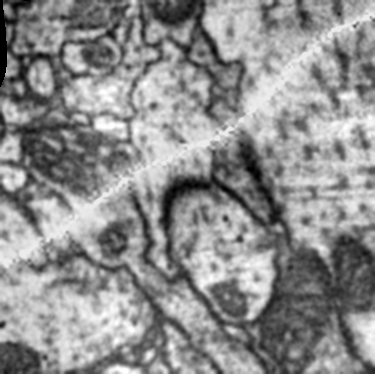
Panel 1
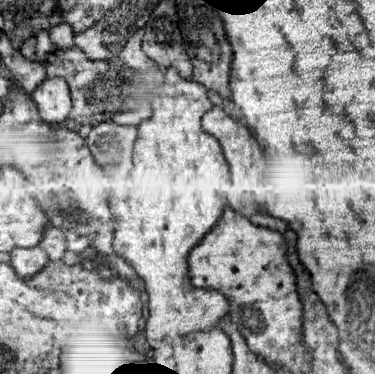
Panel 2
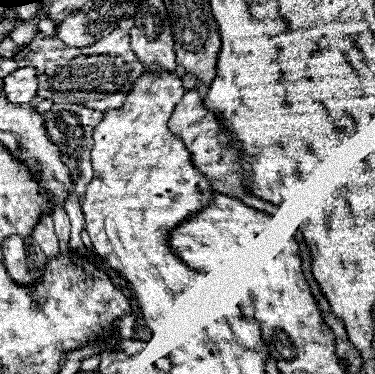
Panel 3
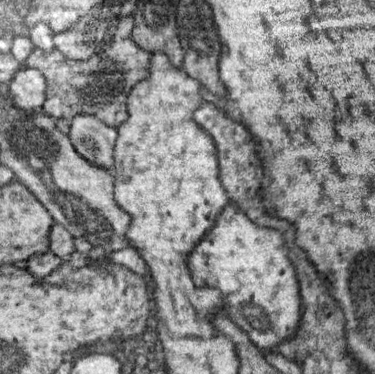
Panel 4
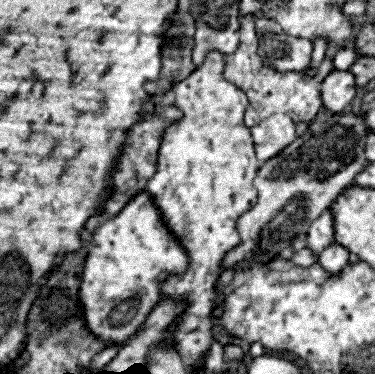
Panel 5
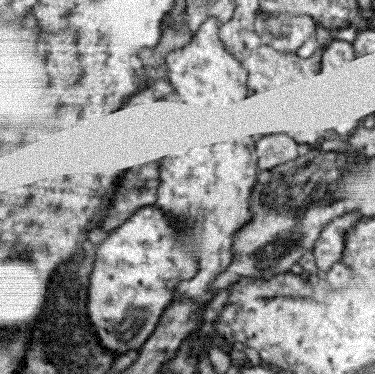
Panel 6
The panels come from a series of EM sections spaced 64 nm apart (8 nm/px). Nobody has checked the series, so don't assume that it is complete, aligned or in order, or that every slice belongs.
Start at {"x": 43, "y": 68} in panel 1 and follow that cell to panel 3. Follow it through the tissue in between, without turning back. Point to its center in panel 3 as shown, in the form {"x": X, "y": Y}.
{"x": 19, "y": 87}

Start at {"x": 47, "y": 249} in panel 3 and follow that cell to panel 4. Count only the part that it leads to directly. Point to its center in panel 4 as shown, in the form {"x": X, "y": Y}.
{"x": 60, "y": 244}

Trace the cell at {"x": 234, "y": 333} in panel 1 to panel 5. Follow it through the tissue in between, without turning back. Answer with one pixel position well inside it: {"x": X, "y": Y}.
{"x": 109, "y": 353}

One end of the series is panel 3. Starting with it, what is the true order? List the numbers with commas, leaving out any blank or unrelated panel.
3, 2, 4, 5, 6, 1

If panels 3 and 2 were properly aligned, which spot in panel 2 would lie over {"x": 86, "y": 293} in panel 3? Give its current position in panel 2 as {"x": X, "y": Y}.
{"x": 92, "y": 300}

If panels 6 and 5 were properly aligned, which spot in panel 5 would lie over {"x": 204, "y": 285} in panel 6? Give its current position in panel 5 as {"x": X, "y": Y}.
{"x": 202, "y": 272}

